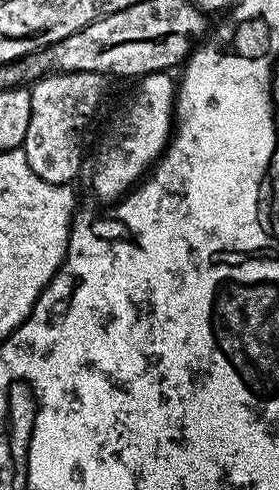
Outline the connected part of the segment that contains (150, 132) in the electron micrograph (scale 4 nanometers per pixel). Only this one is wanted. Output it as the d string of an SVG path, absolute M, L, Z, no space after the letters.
M157 71L151 75L143 75L137 80L134 96L119 109L114 115L114 120L106 127L106 136L94 155L94 160L89 160L88 175L90 171L90 187L98 199L117 201L131 190L158 162L163 151L166 150L170 136L176 122L176 83L170 80L171 76L164 71Z

